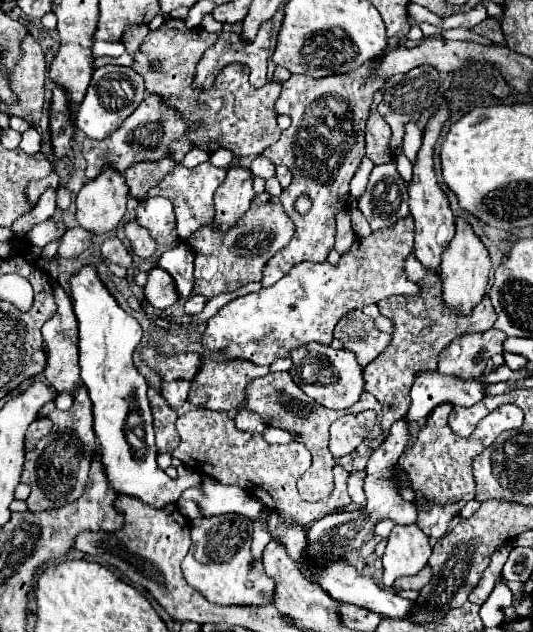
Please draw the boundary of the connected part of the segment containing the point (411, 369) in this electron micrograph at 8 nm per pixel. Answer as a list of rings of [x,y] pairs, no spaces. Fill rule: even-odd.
[[[415,254],[407,256],[405,262],[405,272],[409,278],[419,278],[419,284],[423,286],[423,298],[403,298],[395,296],[389,300],[379,302],[379,310],[383,316],[393,318],[395,322],[395,334],[391,344],[385,348],[377,360],[365,366],[365,392],[371,392],[381,404],[383,404],[383,418],[381,418],[381,428],[383,434],[371,442],[371,448],[377,448],[383,438],[387,436],[387,430],[395,420],[407,414],[411,406],[411,386],[415,384],[417,376],[421,372],[435,372],[437,370],[437,356],[439,352],[451,344],[453,338],[467,334],[467,332],[485,332],[493,326],[495,322],[495,310],[491,306],[491,298],[485,296],[481,304],[477,304],[471,314],[457,314],[455,310],[447,308],[443,302],[443,284],[441,278],[435,270],[423,268],[421,262],[415,258]]]

